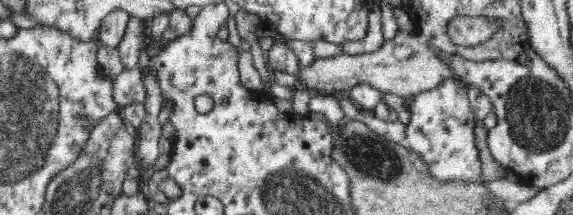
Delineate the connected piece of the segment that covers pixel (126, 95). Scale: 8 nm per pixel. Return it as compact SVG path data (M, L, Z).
M139 65L134 69L124 69L113 80L113 98L117 107L124 107L132 103L144 103L146 88L143 84L143 73L152 70Z

